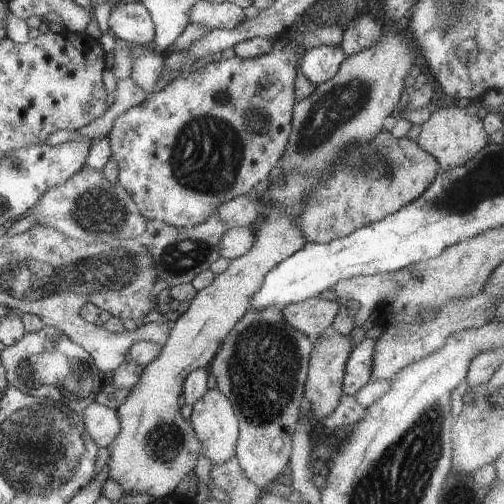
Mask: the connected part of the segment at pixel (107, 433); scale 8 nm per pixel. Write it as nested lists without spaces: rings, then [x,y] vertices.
[[[95,400],[80,415],[89,437],[99,448],[112,444],[121,430],[121,420],[116,410]]]

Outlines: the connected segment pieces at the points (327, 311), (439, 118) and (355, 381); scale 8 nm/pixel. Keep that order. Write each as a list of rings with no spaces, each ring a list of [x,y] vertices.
[[[312,297],[297,303],[290,303],[282,309],[284,320],[292,326],[316,340],[320,334],[331,326],[340,312],[341,302],[326,298]]]
[[[460,106],[434,110],[429,120],[421,124],[421,132],[415,141],[438,161],[440,170],[458,168],[474,158],[489,143],[489,135],[481,119],[478,115],[467,114],[466,108]]]
[[[364,339],[352,349],[343,378],[343,392],[347,395],[355,396],[358,390],[370,382],[376,341]]]

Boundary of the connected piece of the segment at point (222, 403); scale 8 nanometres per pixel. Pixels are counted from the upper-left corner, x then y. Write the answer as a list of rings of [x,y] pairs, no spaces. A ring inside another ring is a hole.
[[[216,387],[208,389],[206,394],[195,402],[190,420],[201,442],[201,454],[206,456],[213,466],[224,464],[235,455],[239,435],[238,419],[234,414],[232,403],[220,390]]]

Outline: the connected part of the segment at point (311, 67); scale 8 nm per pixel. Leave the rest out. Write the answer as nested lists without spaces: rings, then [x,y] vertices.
[[[316,45],[305,52],[300,70],[314,84],[322,84],[330,80],[341,67],[346,58],[340,45]]]

